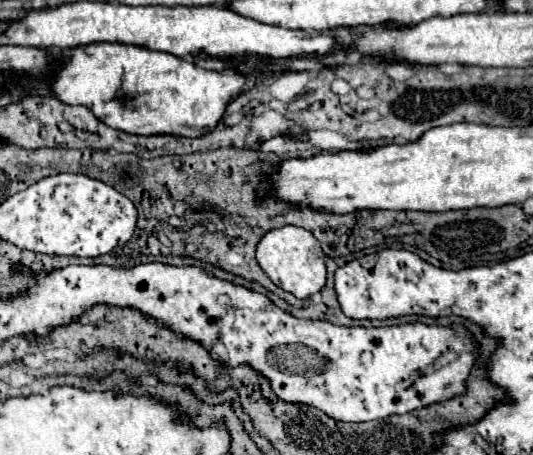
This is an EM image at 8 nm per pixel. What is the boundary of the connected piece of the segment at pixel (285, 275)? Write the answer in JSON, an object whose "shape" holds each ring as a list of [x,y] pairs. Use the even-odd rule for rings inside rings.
{"shape":[[[286,226],[286,228],[276,228],[274,232],[268,232],[258,244],[256,260],[276,286],[294,294],[296,298],[308,298],[320,292],[326,284],[326,266],[324,266],[326,256],[318,240],[314,238],[314,234],[304,228]]]}

